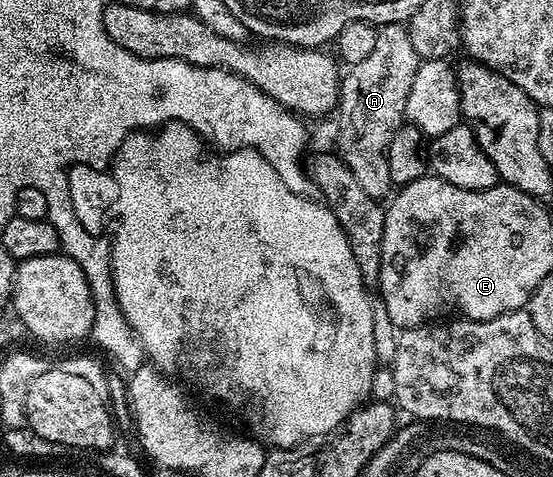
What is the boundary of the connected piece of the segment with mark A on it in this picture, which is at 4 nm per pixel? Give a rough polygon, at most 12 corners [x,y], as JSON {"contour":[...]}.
{"contour":[[404,23],[341,76],[335,151],[372,200],[419,57]]}

